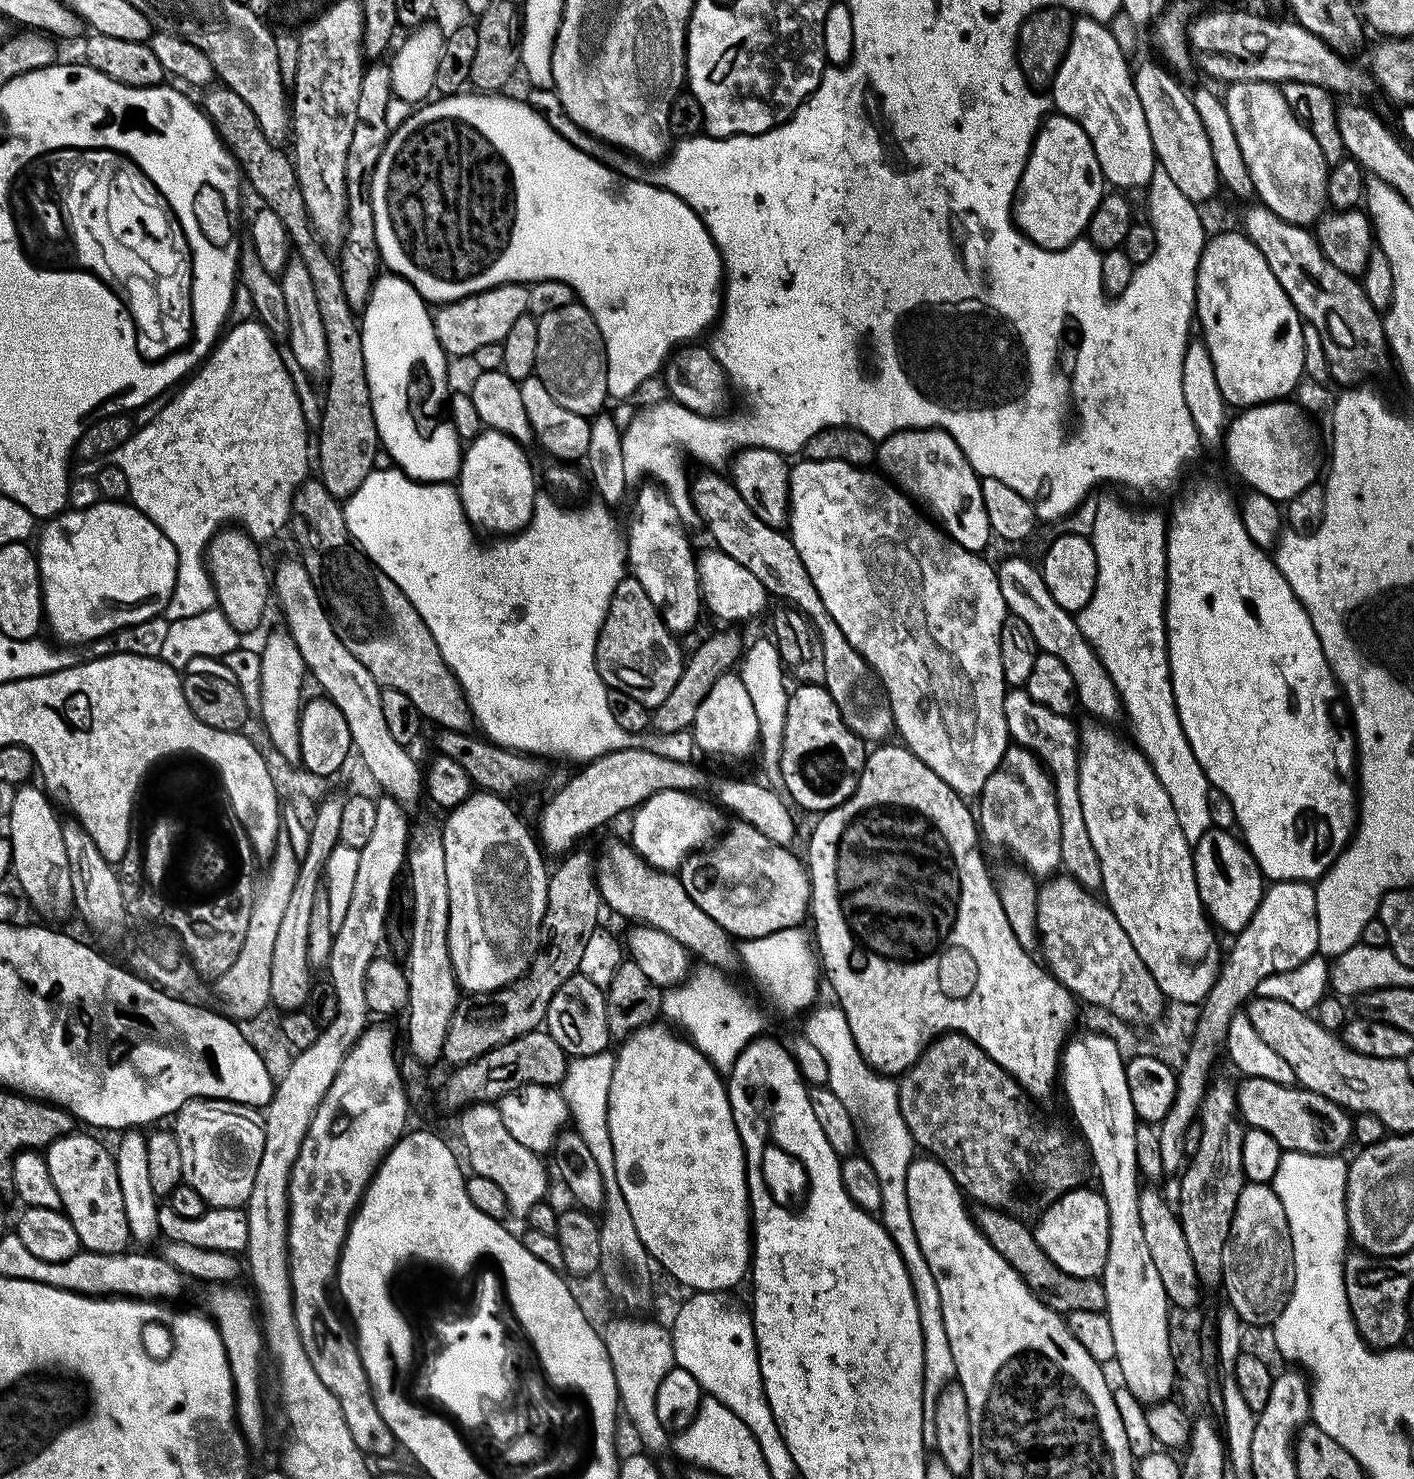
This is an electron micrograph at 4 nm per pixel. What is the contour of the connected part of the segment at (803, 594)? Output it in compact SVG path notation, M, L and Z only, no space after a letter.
M704 470L700 476L693 477L691 481L690 494L692 497L692 506L695 515L699 516L699 518L706 524L708 524L708 530L713 538L712 542L715 544L720 551L727 554L728 557L733 558L736 562L745 566L746 570L749 570L750 574L753 574L754 578L757 578L758 582L762 583L762 586L766 591L769 592L771 597L776 598L776 596L784 599L781 601L790 603L793 607L796 607L807 619L811 622L811 625L817 628L820 631L820 640L818 639L818 648L820 657L824 659L824 665L826 666L826 678L824 679L824 689L830 694L830 698L834 698L834 706L838 706L838 714L842 714L842 722L846 722L846 726L849 728L851 732L855 734L855 736L859 736L861 740L865 742L871 742L871 740L876 740L872 742L884 742L889 739L888 735L893 735L894 725L892 723L892 711L890 710L890 701L888 700L888 696L884 693L884 687L880 684L880 679L876 676L875 670L865 662L862 658L862 654L858 654L858 650L854 650L854 646L850 646L850 642L846 642L846 634L842 634L842 630L838 630L838 622L834 622L834 618L830 618L830 614L826 611L826 606L822 603L822 598L818 596L818 592L816 591L814 584L810 581L810 576L806 571L806 566L802 565L802 560L798 556L798 552L794 549L794 544L791 540L791 537L785 531L781 529L772 528L766 523L762 522L760 518L752 510L750 510L750 506L747 506L746 502L743 502L741 495L738 494L737 488L733 486L731 481L724 475L724 477L720 476L721 473L712 471L712 470Z

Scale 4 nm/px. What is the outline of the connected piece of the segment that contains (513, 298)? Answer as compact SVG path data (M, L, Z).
M503 284L452 304L441 304L435 309L438 342L449 357L471 358L474 350L487 346L490 342L502 342L510 334L510 326L518 322L528 311L528 288L523 284Z

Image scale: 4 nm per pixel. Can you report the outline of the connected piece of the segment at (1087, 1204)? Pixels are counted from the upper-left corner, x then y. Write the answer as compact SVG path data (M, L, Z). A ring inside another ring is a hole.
M1088 1186L1073 1188L1062 1198L1058 1198L1044 1212L1040 1213L1034 1224L1038 1246L1066 1274L1074 1274L1074 1278L1097 1278L1106 1266L1106 1250L1110 1246L1110 1214L1106 1210L1106 1202L1099 1191L1088 1189Z

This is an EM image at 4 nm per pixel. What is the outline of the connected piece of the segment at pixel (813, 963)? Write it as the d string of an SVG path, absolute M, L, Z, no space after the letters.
M787 928L775 931L774 934L763 936L760 939L743 941L738 948L738 956L742 964L748 968L749 974L771 995L771 1000L784 1014L796 1014L804 1011L816 998L818 992L818 978L820 979L820 968L813 950L811 941L803 934L800 928Z

